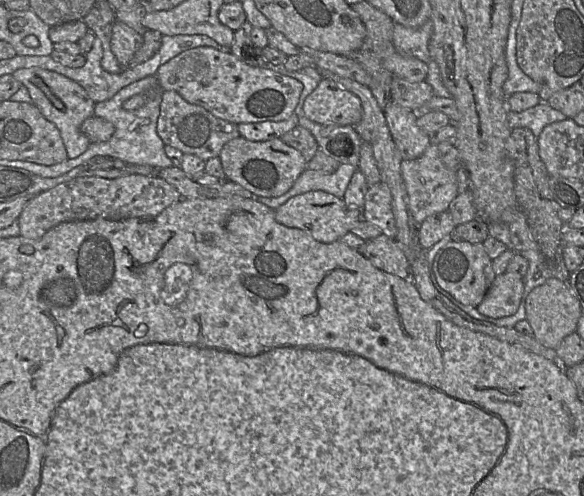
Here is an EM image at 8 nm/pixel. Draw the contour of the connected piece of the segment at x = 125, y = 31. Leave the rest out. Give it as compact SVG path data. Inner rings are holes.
M115 21L110 40L111 50L118 63L128 68L130 60L143 44L143 36L126 24Z

